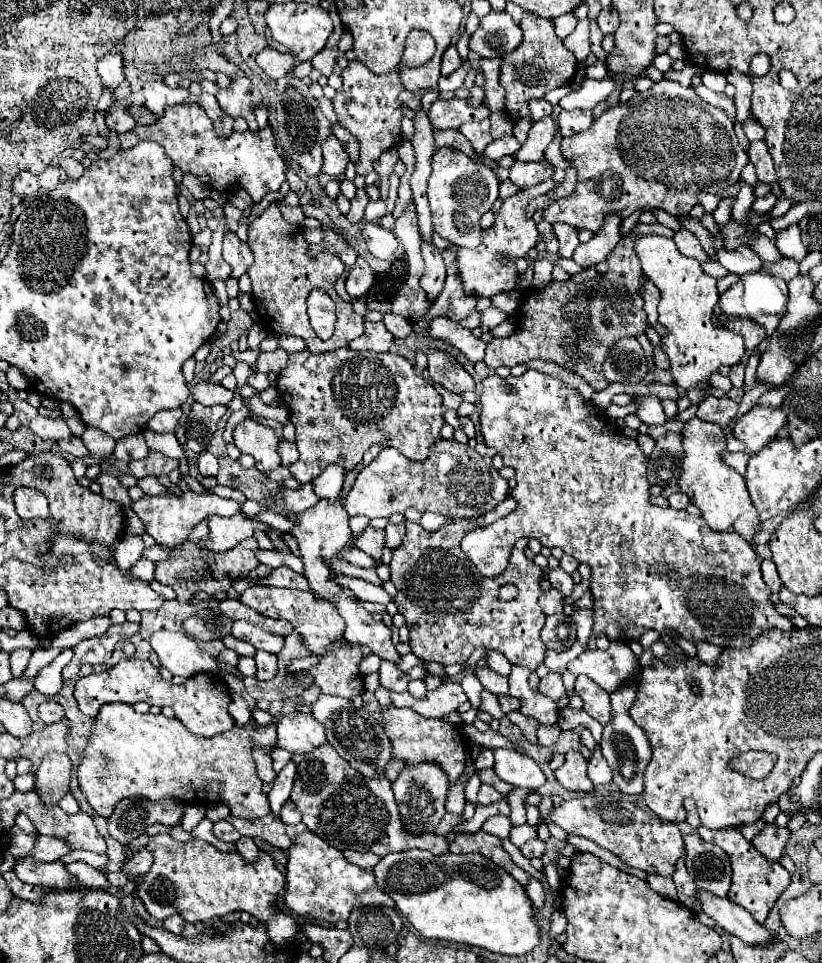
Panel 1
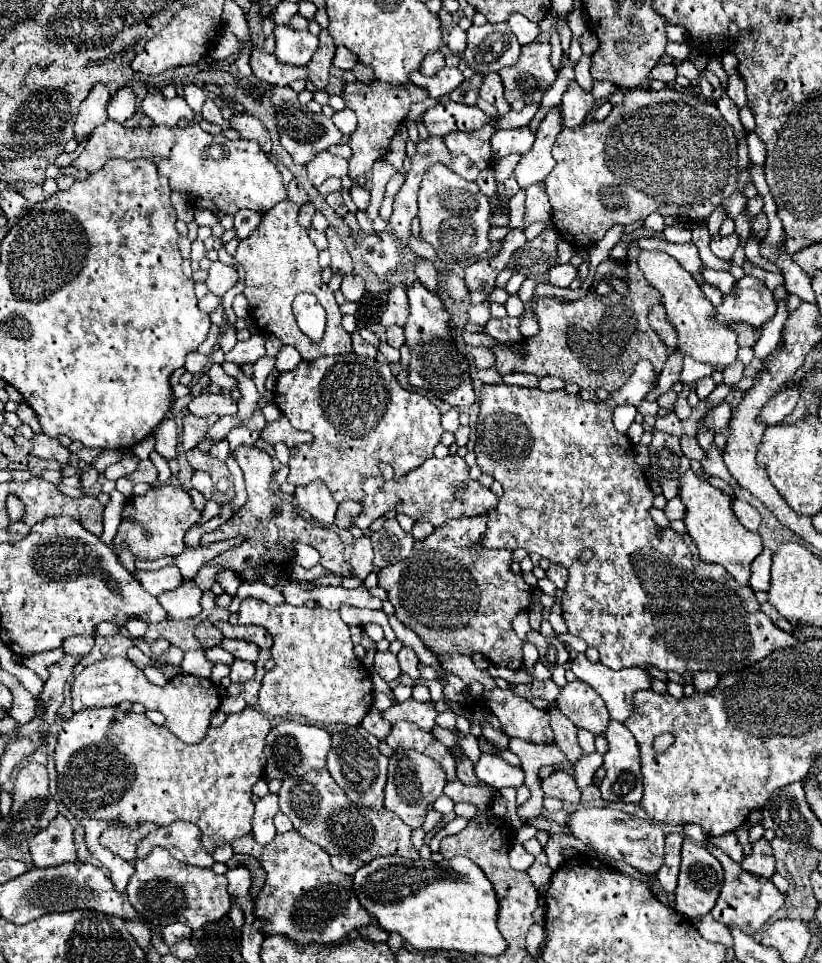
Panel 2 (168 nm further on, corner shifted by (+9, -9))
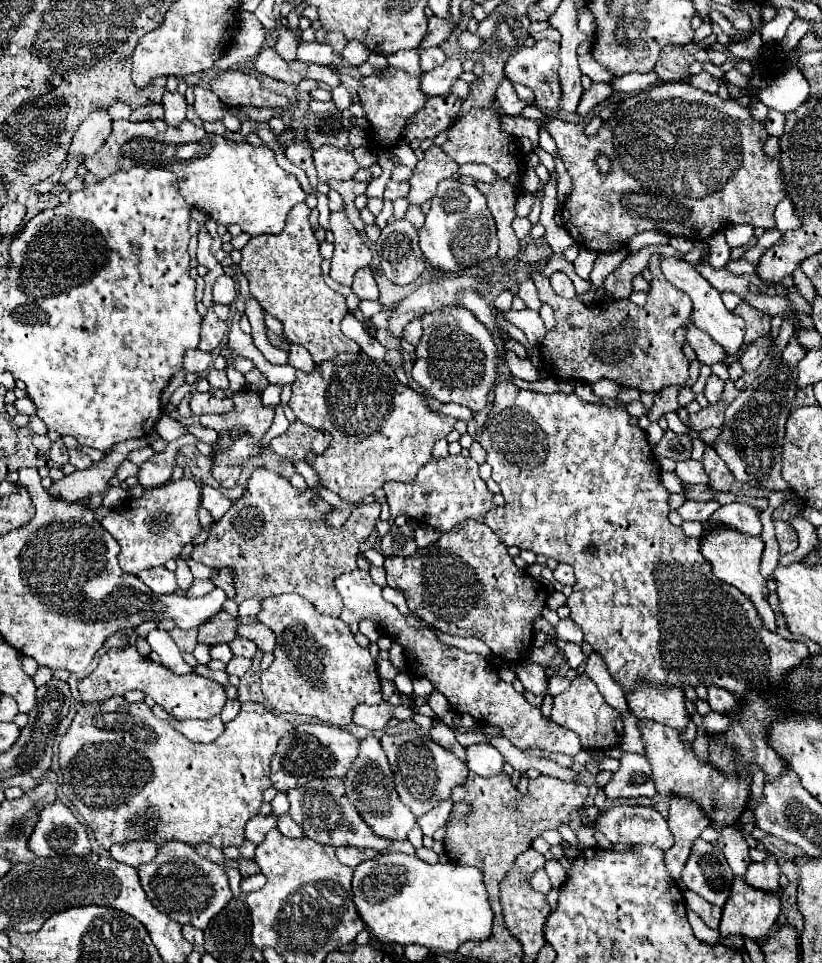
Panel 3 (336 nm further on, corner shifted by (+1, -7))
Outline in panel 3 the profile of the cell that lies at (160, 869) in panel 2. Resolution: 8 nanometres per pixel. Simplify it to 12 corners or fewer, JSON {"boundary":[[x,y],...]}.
{"boundary":[[184,842],[138,866],[150,902],[204,930],[232,900],[224,866]]}

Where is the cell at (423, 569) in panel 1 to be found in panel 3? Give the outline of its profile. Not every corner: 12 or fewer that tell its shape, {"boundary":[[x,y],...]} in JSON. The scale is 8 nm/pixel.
{"boundary":[[484,522],[386,558],[432,628],[506,662],[532,646],[548,590]]}

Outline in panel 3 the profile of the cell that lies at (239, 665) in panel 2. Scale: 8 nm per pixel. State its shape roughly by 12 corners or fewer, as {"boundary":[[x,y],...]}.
{"boundary":[[232,658],[226,664],[226,674],[242,678],[252,660]]}

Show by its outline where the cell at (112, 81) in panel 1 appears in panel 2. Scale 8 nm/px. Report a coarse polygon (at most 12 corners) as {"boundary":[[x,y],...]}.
{"boundary":[[96,82],[80,104],[76,140],[108,120],[110,92]]}

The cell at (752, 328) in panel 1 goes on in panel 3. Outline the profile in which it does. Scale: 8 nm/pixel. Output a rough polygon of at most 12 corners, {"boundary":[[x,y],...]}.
{"boundary":[[748,302],[734,310],[746,322],[744,344],[770,334],[770,316]]}

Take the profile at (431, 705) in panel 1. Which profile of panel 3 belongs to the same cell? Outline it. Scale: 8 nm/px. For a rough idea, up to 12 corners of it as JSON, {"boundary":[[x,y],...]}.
{"boundary":[[388,702],[356,706],[354,724],[368,730],[386,728],[396,720],[410,720],[408,706]]}

